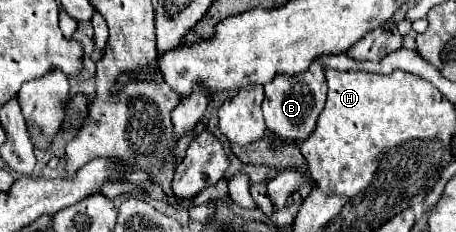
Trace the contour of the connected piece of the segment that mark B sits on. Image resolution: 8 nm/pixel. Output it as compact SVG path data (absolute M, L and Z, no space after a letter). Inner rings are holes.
M321 61L311 63L309 71L301 75L275 75L265 87L263 99L263 115L267 129L275 135L303 141L317 125L317 117L325 105L327 97L327 83L325 83L325 65Z

